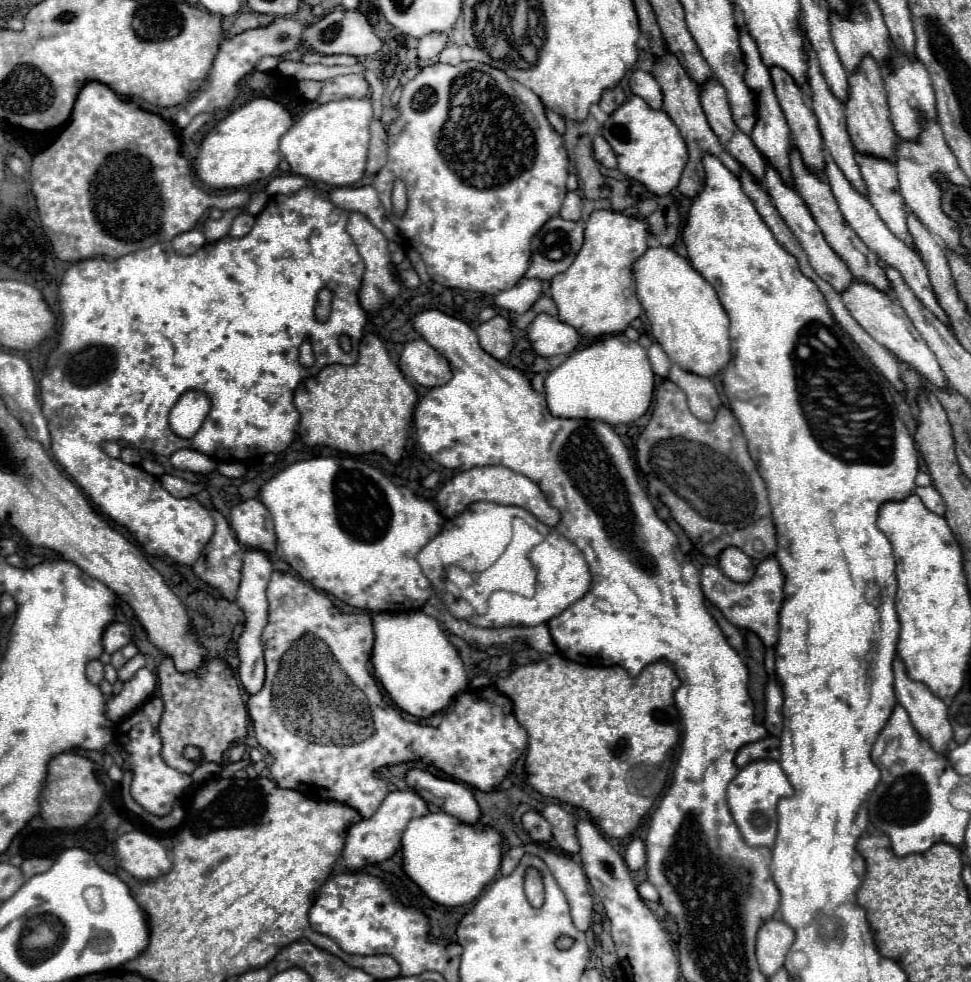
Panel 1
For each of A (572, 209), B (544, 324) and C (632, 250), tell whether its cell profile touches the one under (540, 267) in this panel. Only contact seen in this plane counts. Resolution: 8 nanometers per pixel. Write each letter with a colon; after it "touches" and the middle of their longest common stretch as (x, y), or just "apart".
A: touches (568, 219)
B: apart
C: touches (575, 256)

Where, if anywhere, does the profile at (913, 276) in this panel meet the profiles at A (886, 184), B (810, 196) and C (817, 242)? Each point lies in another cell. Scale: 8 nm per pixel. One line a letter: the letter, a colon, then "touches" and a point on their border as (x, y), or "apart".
A: touches (888, 227)
B: touches (847, 222)
C: apart

